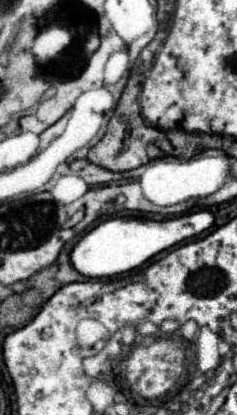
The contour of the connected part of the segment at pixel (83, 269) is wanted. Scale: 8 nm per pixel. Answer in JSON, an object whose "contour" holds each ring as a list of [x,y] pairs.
{"contour":[[[194,211],[188,215],[164,219],[164,221],[114,217],[114,219],[102,221],[90,233],[86,233],[72,249],[70,259],[72,259],[74,269],[86,277],[114,277],[114,275],[140,267],[154,255],[162,253],[164,249],[170,249],[172,245],[176,245],[184,239],[200,235],[212,223],[214,223],[214,215],[210,211]]]}

